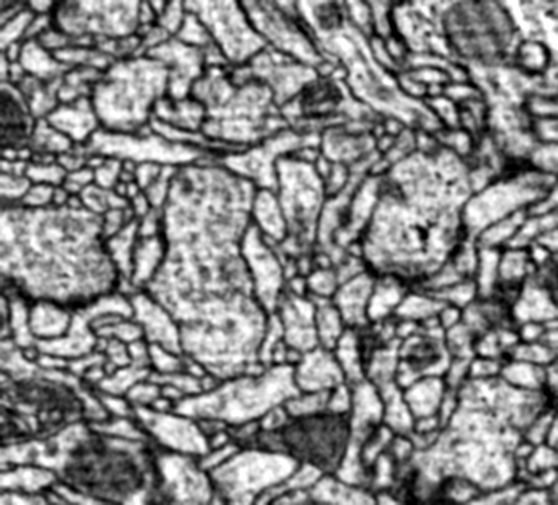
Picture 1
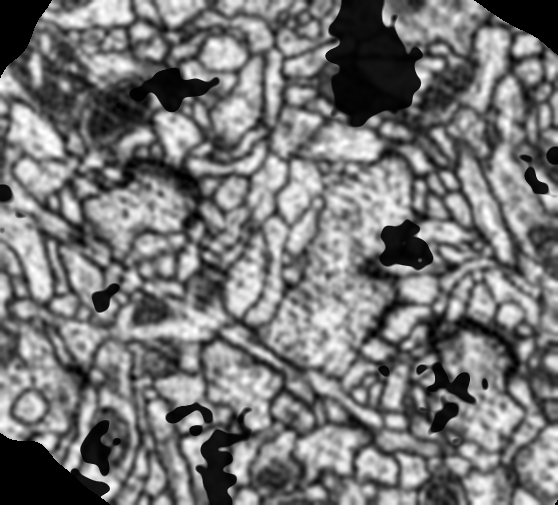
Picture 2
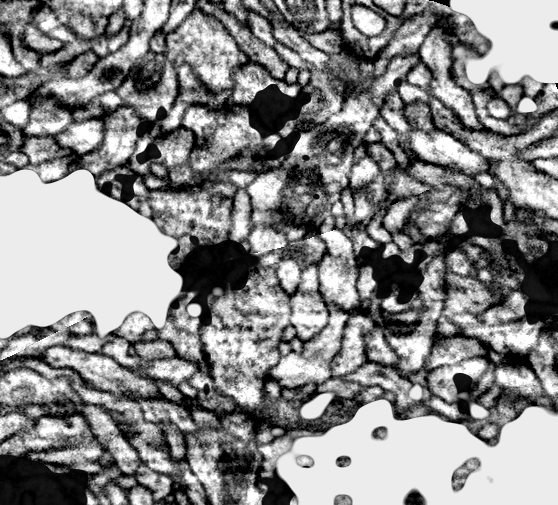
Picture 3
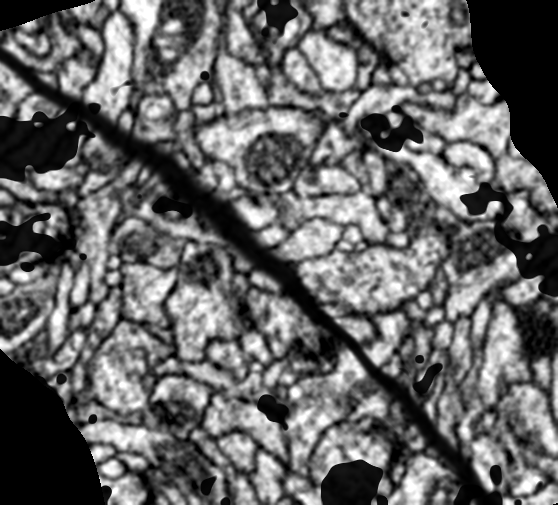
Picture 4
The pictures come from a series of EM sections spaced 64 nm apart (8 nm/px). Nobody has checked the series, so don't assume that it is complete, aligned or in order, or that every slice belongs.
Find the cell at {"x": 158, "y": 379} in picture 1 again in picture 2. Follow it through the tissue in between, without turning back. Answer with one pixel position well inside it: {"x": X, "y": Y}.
{"x": 436, "y": 209}

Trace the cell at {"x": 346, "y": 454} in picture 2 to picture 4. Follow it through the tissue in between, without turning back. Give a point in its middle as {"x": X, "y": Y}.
{"x": 222, "y": 415}

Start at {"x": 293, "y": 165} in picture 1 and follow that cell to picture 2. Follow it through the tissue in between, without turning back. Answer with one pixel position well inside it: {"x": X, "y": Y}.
{"x": 244, "y": 282}

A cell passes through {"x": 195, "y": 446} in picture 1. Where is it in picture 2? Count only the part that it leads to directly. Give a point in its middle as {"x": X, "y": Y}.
{"x": 486, "y": 211}

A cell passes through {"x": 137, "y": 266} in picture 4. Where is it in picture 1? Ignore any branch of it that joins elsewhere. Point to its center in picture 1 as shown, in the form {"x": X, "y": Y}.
{"x": 282, "y": 73}

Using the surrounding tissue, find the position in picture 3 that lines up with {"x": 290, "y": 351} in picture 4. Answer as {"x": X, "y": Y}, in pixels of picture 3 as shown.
{"x": 161, "y": 218}

